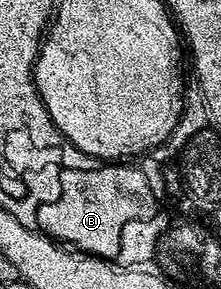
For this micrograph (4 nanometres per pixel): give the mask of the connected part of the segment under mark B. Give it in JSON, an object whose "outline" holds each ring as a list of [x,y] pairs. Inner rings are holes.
{"outline":[[[126,162],[126,170],[114,174],[114,198],[110,198],[110,174],[102,170],[102,182],[96,180],[58,180],[57,196],[41,204],[37,208],[36,225],[45,237],[51,238],[61,245],[71,246],[81,253],[95,256],[101,260],[109,262],[115,261],[120,255],[120,238],[122,226],[126,222],[135,220],[151,220],[157,215],[156,212],[156,192],[152,189],[152,184],[148,181],[148,176],[142,169]],[[76,190],[86,192],[78,194]],[[72,198],[72,200],[66,200]],[[78,198],[84,200],[78,200]]]}

